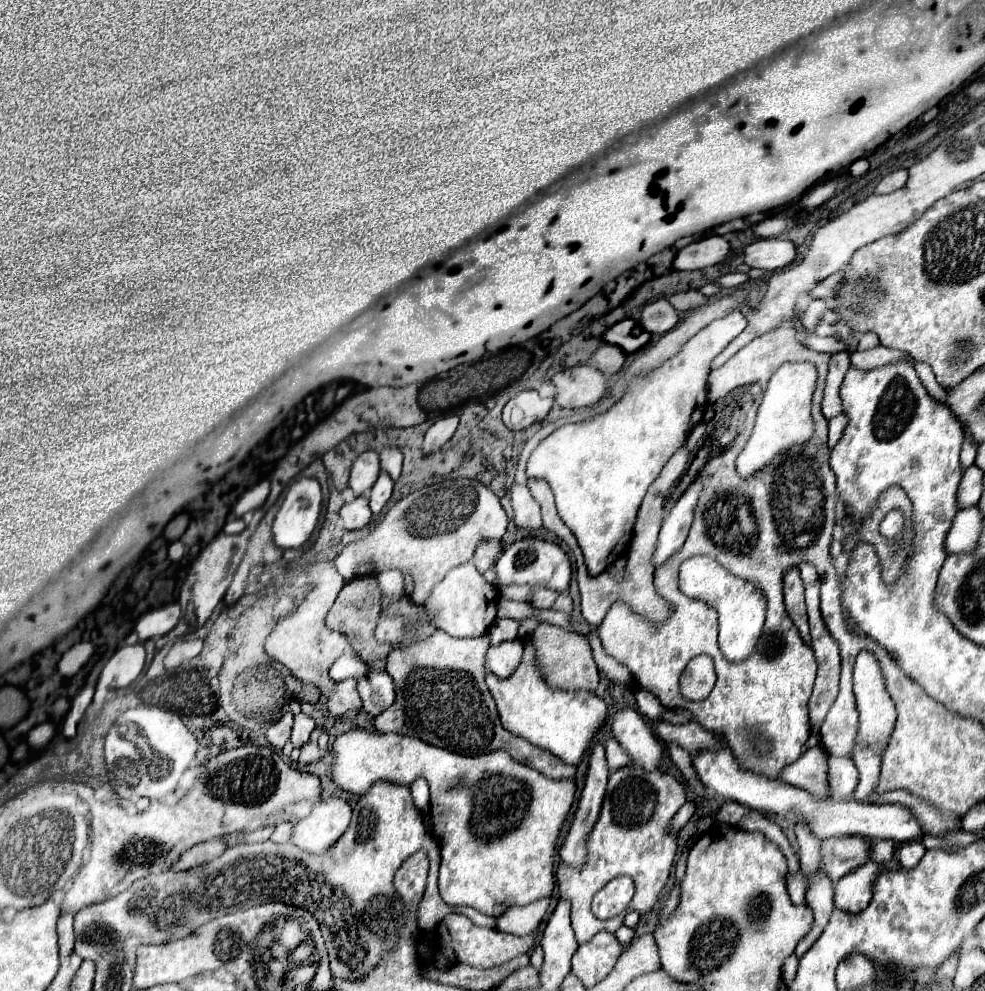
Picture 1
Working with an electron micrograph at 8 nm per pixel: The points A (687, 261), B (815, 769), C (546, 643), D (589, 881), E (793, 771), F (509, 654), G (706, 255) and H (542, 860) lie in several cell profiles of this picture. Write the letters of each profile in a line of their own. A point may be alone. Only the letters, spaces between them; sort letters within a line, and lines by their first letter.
A G
B E
C
D
F
H

